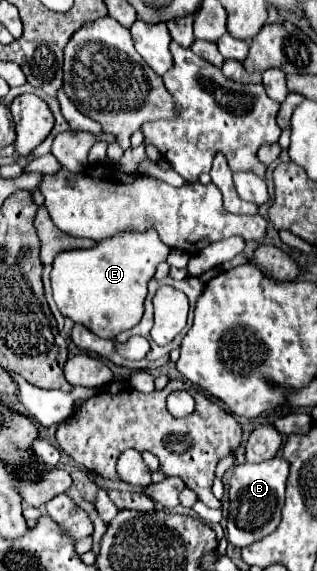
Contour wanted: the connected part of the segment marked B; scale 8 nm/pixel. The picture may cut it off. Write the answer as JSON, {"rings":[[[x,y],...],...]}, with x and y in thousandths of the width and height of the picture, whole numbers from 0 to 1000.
{"rings":[[[855,802],[817,813],[760,813],[741,820],[722,855],[722,904],[716,904],[716,946],[735,956],[773,960],[785,949],[817,946],[861,932],[886,911],[886,890],[899,876],[899,844],[912,834],[912,809],[899,802]]]}

